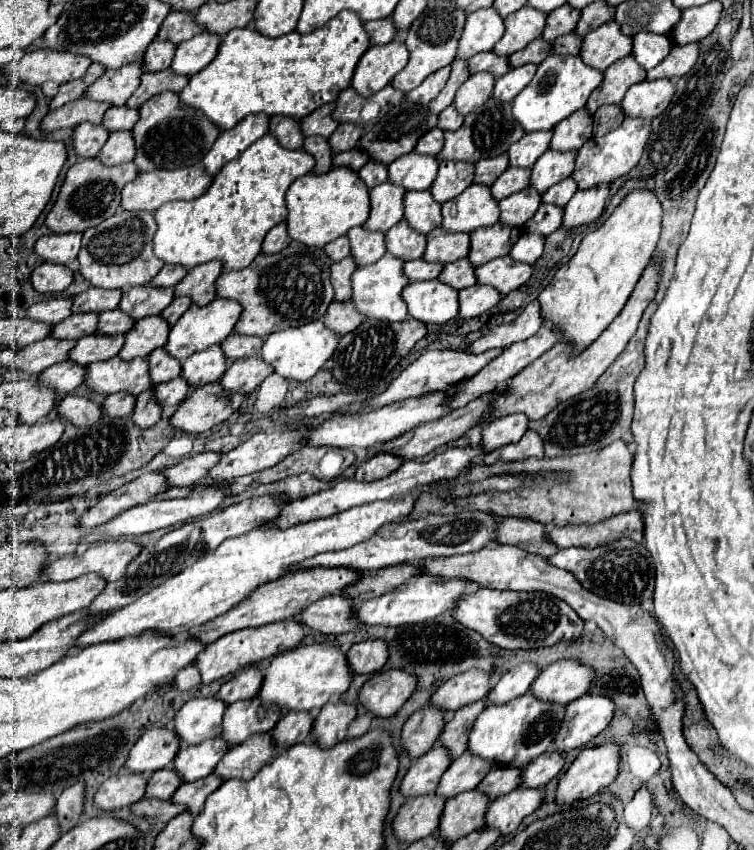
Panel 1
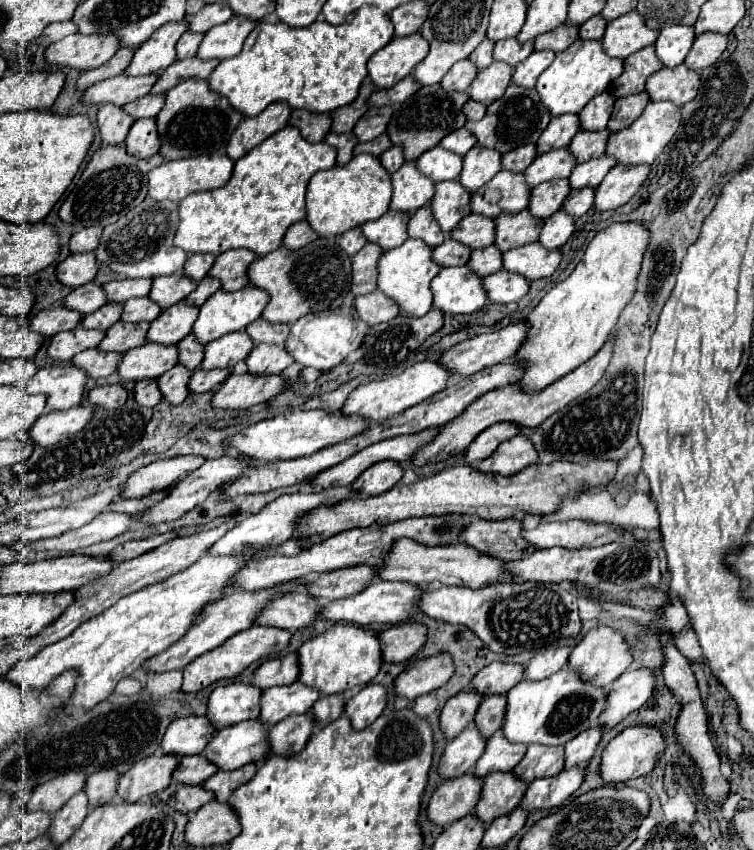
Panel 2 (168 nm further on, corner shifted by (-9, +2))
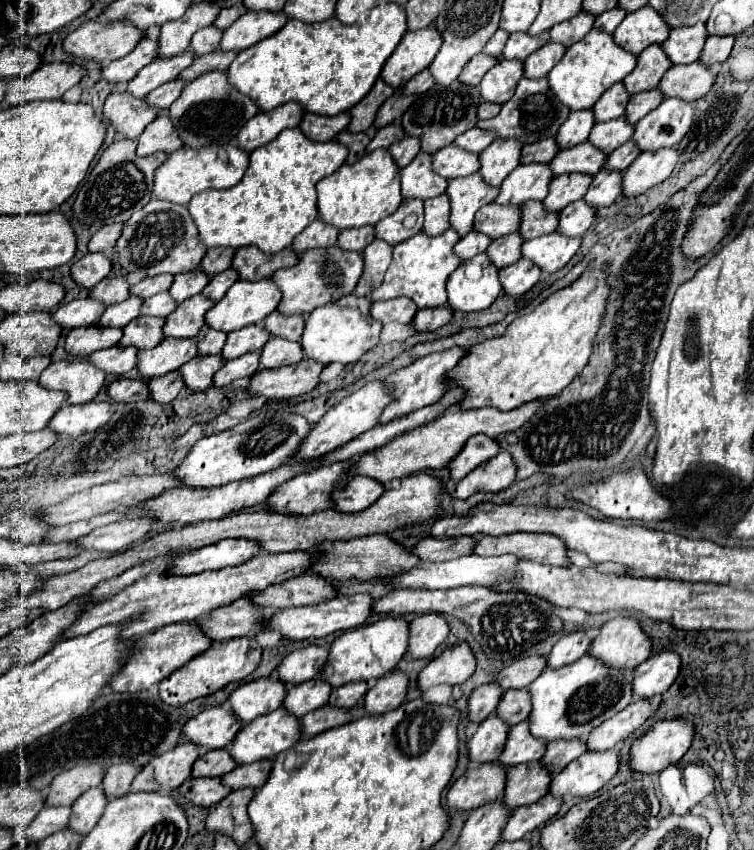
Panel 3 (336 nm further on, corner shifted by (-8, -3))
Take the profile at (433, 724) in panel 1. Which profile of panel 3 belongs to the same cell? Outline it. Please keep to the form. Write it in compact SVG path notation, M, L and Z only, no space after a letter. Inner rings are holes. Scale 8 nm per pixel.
M497 683L477 687L467 699L467 711L469 711L467 717L469 717L469 721L481 723L483 719L487 719L495 711L501 695L503 695L503 691L497 687Z

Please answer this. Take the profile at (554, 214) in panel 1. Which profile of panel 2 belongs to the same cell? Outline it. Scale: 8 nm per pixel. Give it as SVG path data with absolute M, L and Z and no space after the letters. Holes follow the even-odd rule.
M580 188L580 190L572 190L570 196L564 200L562 208L568 208L570 216L580 218L582 214L586 214L590 210L590 206L594 204L594 188Z

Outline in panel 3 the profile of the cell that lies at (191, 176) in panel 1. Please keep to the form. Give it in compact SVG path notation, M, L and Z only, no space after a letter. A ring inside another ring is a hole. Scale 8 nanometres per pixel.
M235 143L227 145L209 145L203 149L177 149L167 157L167 161L155 171L155 187L153 195L163 201L171 201L177 205L187 205L189 199L195 193L207 191L207 189L227 189L237 185L237 181L243 177L245 169L249 165L249 155Z

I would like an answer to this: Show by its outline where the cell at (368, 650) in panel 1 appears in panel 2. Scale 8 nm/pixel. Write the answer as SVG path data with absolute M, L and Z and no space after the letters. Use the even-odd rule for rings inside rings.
M420 622L396 624L380 634L384 662L406 662L426 644L428 628Z

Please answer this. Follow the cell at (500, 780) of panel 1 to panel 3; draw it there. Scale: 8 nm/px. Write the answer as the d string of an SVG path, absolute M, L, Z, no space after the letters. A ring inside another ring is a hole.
M569 739L569 741L549 741L545 755L541 757L541 765L551 773L559 773L565 765L575 761L579 755L587 751L583 739Z

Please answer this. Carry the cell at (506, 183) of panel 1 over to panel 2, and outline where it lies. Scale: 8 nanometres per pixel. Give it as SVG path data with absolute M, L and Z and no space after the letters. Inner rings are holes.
M560 148L560 150L550 150L546 154L540 154L532 166L528 166L524 170L526 182L534 188L542 182L548 180L556 180L556 178L568 178L572 174L572 170L576 168L576 160L570 154L568 148Z

